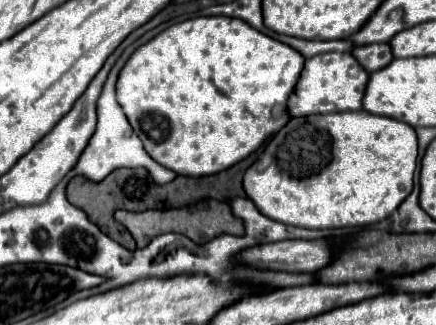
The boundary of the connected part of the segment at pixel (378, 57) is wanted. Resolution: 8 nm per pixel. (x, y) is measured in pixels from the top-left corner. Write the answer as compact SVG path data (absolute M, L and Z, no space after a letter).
M387 43L361 45L361 47L355 47L351 53L369 73L383 69L385 65L389 65L393 61L393 53L391 53L391 47Z

